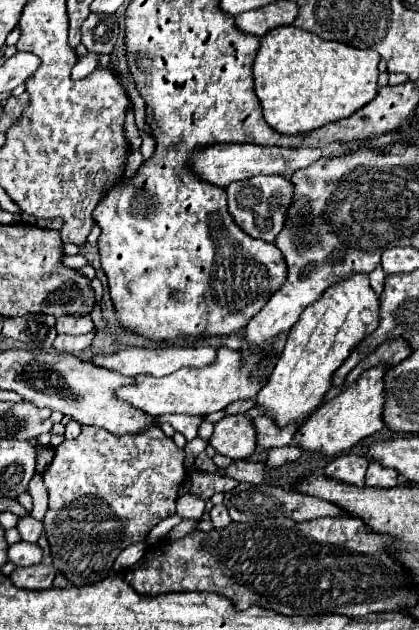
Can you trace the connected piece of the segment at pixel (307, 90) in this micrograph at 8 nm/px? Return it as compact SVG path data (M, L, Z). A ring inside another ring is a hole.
M296 26L272 30L260 40L252 70L264 120L280 134L304 134L352 116L378 94L378 62L374 50L326 42Z

